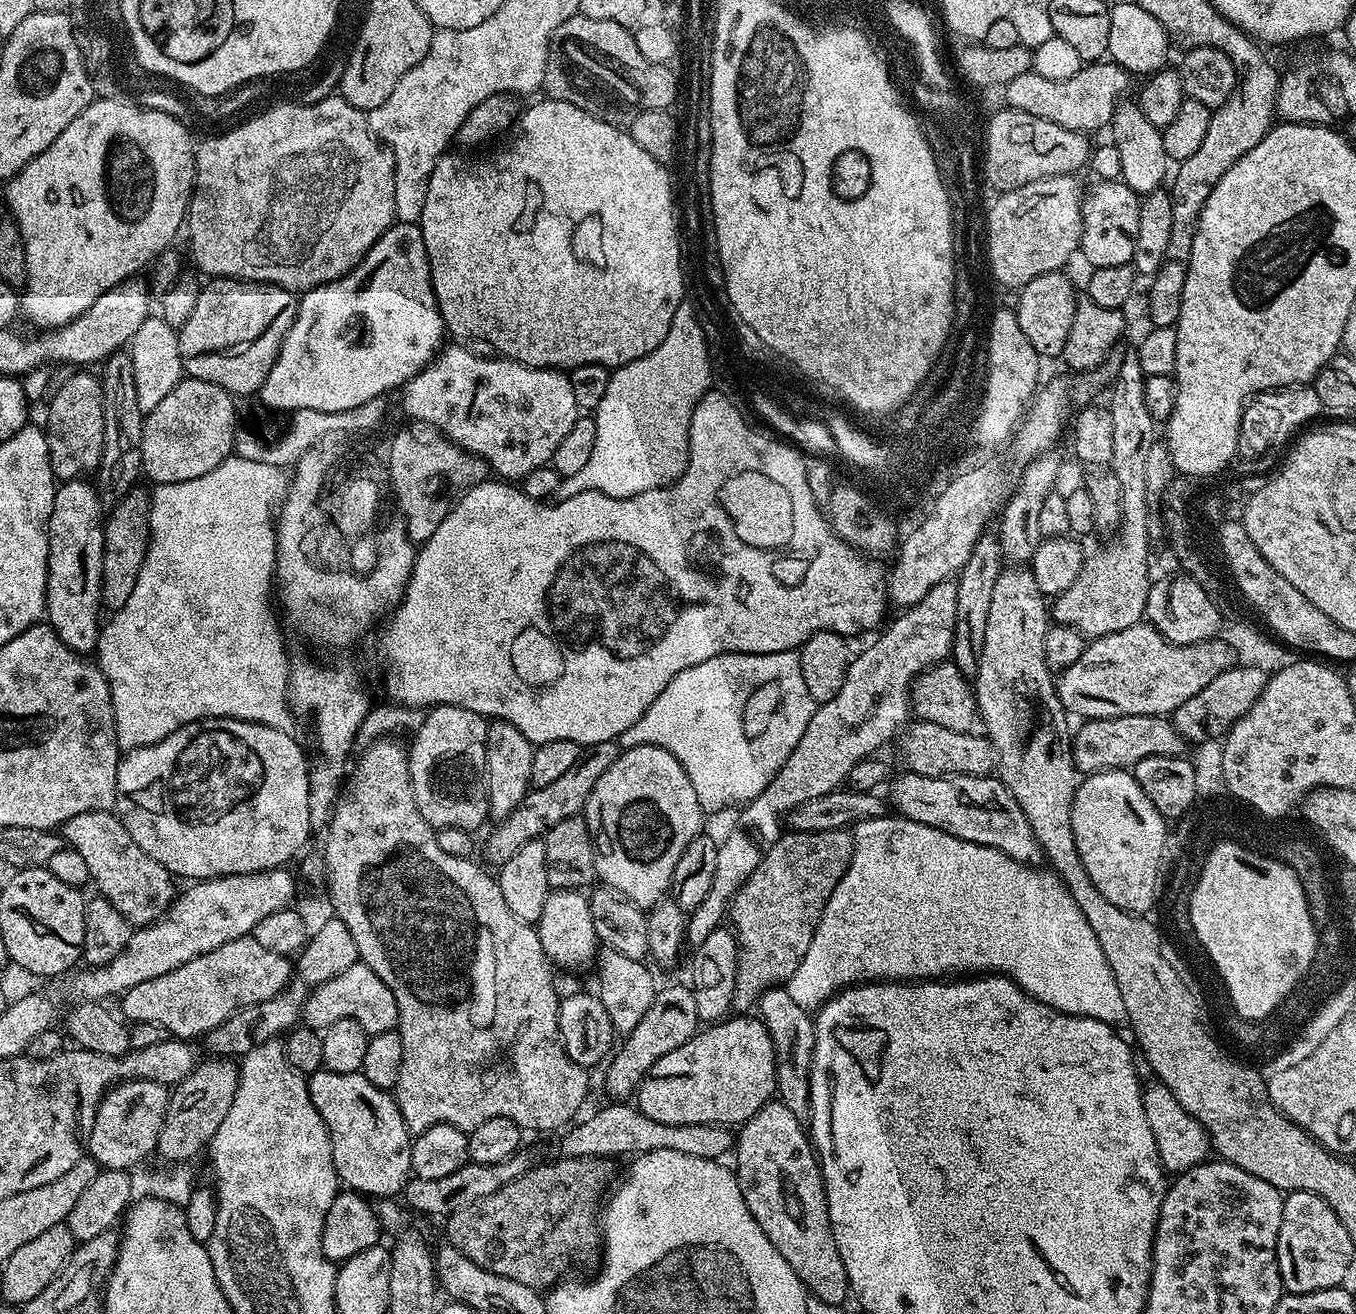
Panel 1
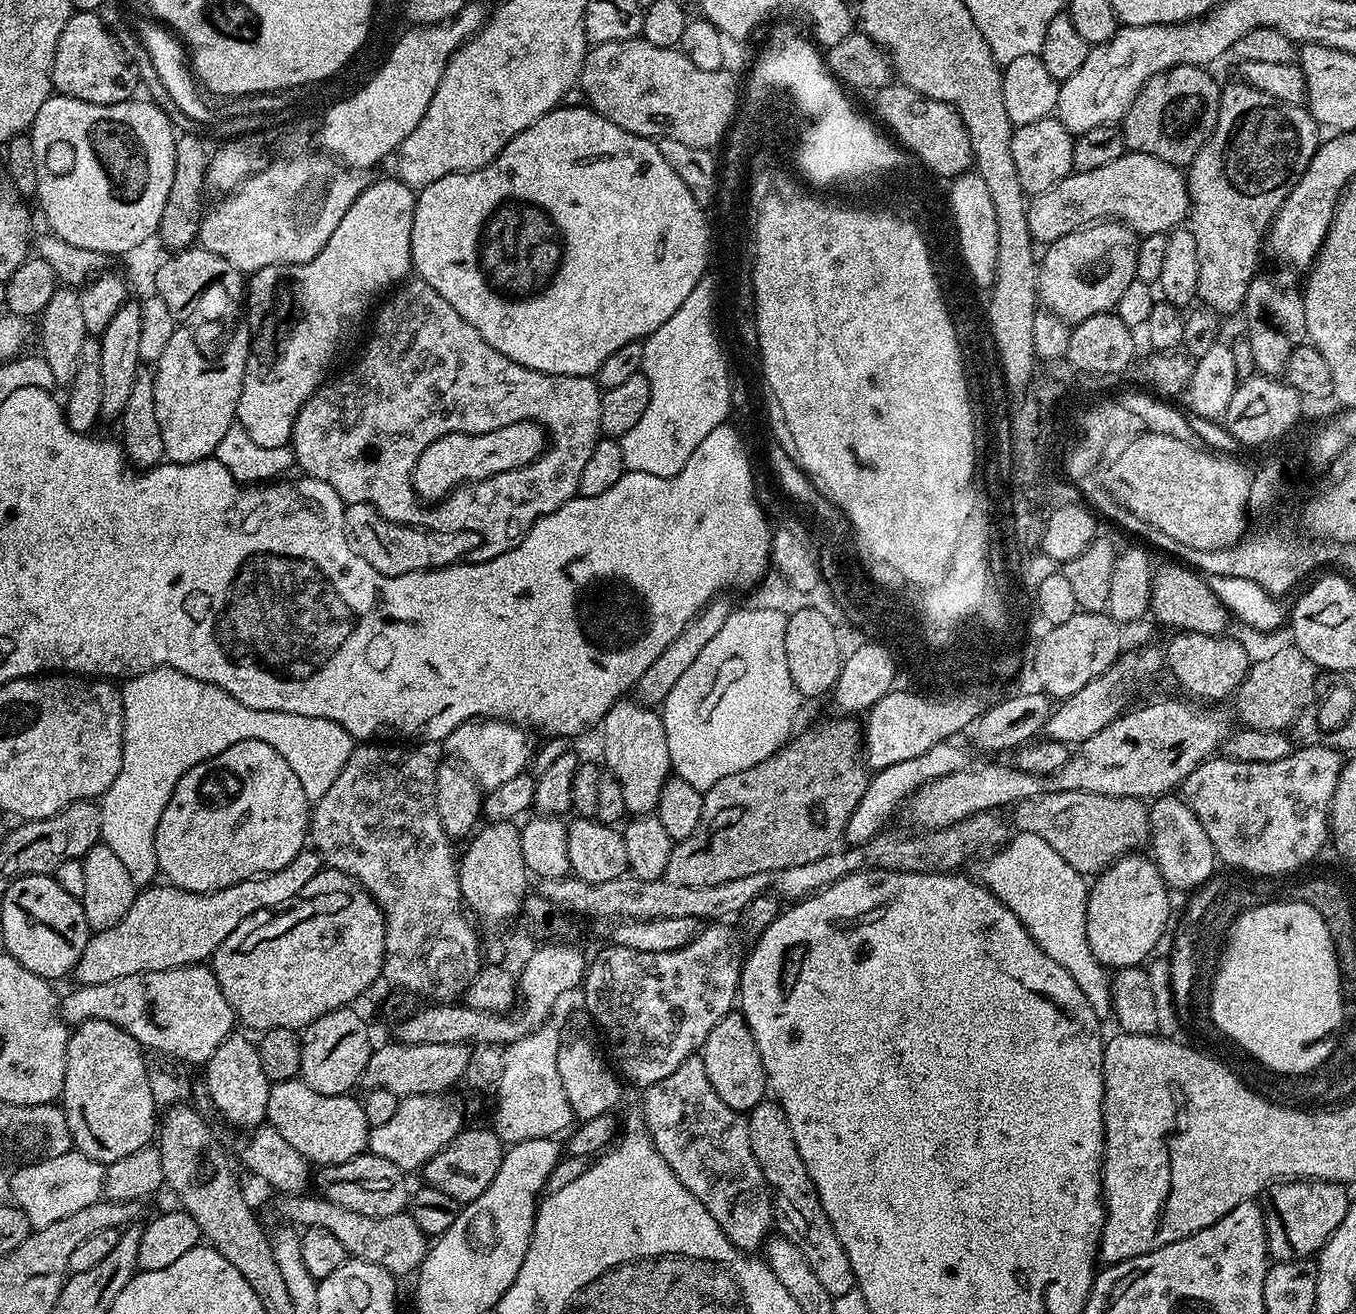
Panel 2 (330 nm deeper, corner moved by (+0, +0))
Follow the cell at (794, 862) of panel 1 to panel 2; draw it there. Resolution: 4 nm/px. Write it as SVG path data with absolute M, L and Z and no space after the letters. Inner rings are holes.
M840 718L844 720L824 720L817 728L812 728L809 732L804 732L800 737L789 739L784 747L766 758L761 764L750 766L750 770L742 770L738 774L730 774L704 793L704 805L702 806L702 818L698 818L698 826L690 838L678 840L673 843L670 862L666 862L664 876L672 884L678 886L718 886L718 882L726 882L734 878L742 878L746 874L762 874L770 870L786 870L790 866L802 866L806 862L814 862L818 858L828 855L833 851L834 846L841 843L842 837L847 830L847 823L850 822L850 816L854 814L855 808L866 793L870 779L870 769L862 755L862 728L859 723L855 724L855 719Z

